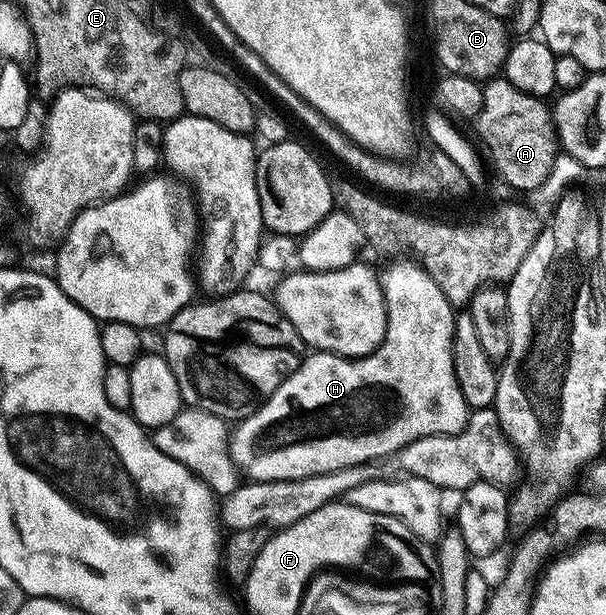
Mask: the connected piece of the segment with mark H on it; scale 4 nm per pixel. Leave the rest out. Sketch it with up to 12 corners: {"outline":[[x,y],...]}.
{"outline":[[380,273],[371,355],[306,355],[232,429],[250,481],[381,462],[464,430],[455,308]]}

